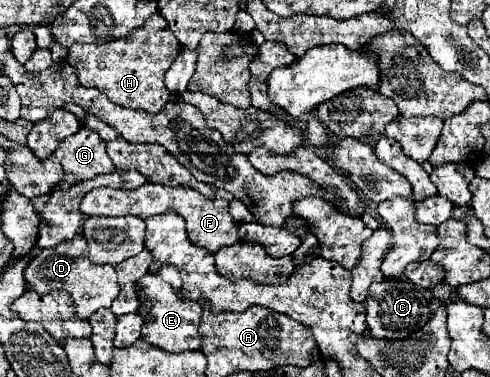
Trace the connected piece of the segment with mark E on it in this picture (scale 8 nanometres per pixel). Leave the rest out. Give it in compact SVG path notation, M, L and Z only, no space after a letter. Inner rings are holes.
M146 274L146 276L138 278L134 282L134 288L136 288L138 294L142 294L144 300L148 300L152 304L150 310L144 310L142 304L140 304L142 318L150 316L150 320L144 320L142 334L140 334L142 340L146 340L148 344L158 346L158 348L162 348L162 350L173 354L201 349L202 336L198 334L198 324L200 324L202 308L200 308L198 302L176 298L176 294L170 288L170 284L166 280L162 280L162 278L154 276L154 274ZM176 342L180 342L180 344L176 344Z

